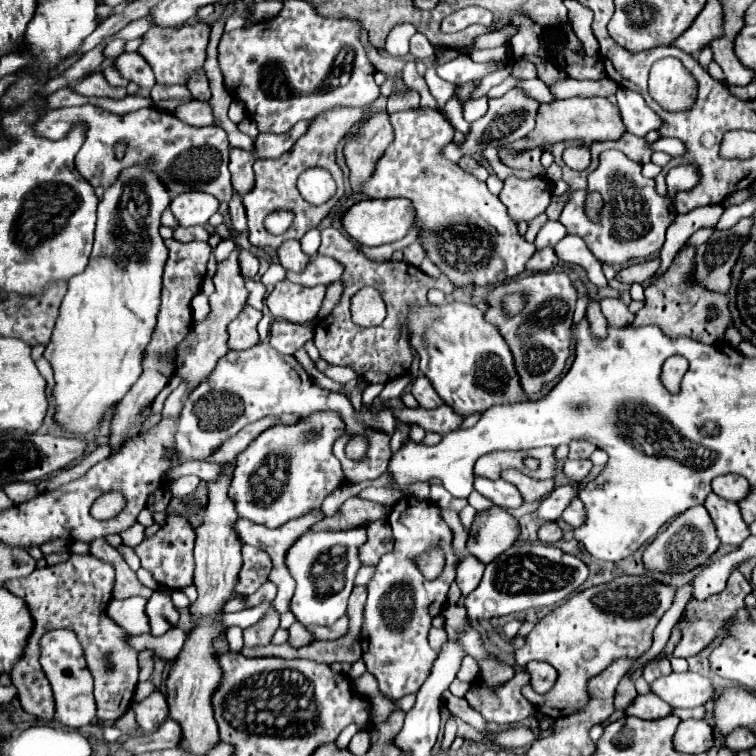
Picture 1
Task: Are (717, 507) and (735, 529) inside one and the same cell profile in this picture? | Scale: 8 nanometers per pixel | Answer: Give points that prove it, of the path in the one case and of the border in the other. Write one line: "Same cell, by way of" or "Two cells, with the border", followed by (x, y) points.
Same cell, by way of (729, 518)

